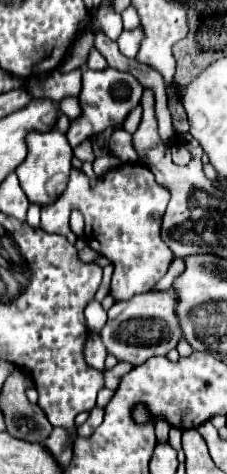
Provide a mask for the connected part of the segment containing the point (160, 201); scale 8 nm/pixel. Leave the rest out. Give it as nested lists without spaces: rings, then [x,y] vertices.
[[[124,163],[104,173],[92,185],[82,171],[72,169],[66,191],[56,203],[42,209],[42,229],[46,233],[64,235],[69,243],[74,244],[77,236],[71,231],[69,220],[72,209],[80,209],[86,219],[86,243],[98,255],[104,255],[114,263],[110,295],[116,301],[128,299],[150,291],[168,271],[168,265],[174,257],[160,237],[160,223],[166,213],[168,197],[168,189],[158,185],[152,171],[140,163]]]

